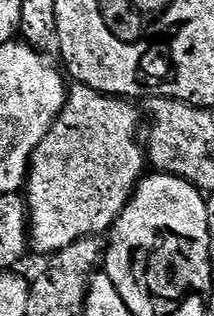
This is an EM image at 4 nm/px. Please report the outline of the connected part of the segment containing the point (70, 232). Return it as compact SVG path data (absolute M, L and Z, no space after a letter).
M80 87L65 100L62 111L50 131L32 152L26 178L26 208L30 214L30 245L40 253L56 255L89 235L107 234L120 212L132 200L133 192L145 176L146 153L136 142L140 113L127 100L105 96L93 89Z

